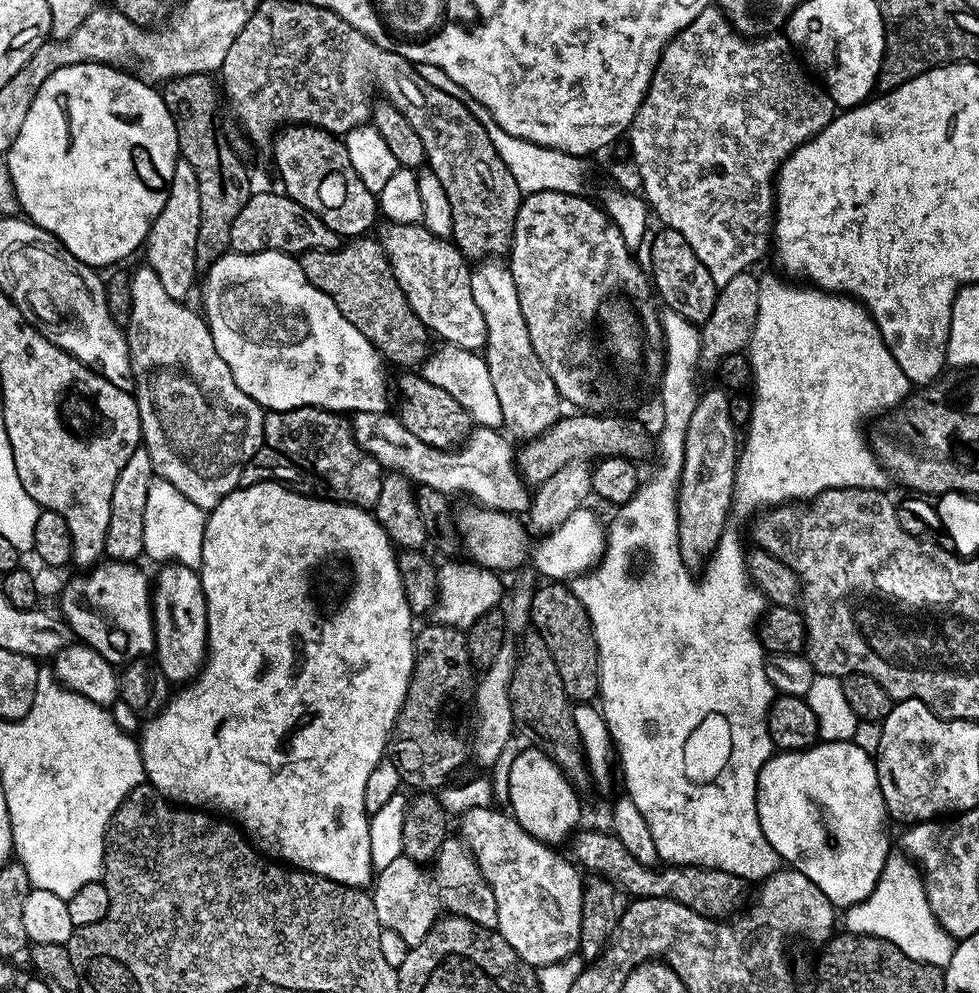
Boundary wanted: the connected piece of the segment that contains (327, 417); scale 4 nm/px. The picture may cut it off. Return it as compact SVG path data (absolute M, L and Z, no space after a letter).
M295 408L285 412L264 413L264 444L267 447L286 454L305 473L316 476L316 480L325 488L331 499L341 504L353 504L356 508L375 509L378 494L382 494L382 482L385 473L377 460L362 446L358 446L352 425L343 415L328 411L327 408Z

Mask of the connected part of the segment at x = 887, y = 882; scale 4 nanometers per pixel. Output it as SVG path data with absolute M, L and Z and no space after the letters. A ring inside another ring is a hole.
M889 855L874 890L862 903L852 905L843 913L843 927L845 924L849 933L858 936L877 936L894 942L902 954L945 969L952 957L954 937L932 913L921 869L907 855L899 855Z

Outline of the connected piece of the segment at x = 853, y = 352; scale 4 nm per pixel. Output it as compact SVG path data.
M761 275L759 281L758 318L750 341L756 392L752 420L746 429L748 441L743 441L736 461L733 509L737 513L755 513L765 506L783 506L790 498L807 501L828 488L887 489L890 477L872 453L865 429L860 429L860 419L895 408L909 395L910 382L898 362L894 362L867 308L843 294L825 292L815 286L791 288L780 284L776 276Z

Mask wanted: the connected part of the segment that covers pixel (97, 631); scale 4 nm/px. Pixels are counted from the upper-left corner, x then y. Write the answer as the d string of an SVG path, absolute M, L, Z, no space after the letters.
M132 562L97 563L91 570L85 571L88 572L85 576L74 577L60 596L59 611L72 627L73 637L88 644L113 666L123 666L131 660L147 657L156 647L156 631L152 629L150 580L144 577L142 569L136 567L140 566Z

